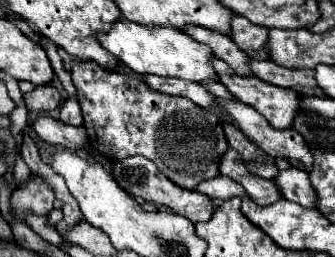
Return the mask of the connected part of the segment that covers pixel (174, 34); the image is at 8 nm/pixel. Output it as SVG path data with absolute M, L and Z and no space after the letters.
M119 17L107 33L97 33L97 39L107 51L111 51L119 61L123 61L127 67L131 67L139 75L155 73L155 75L169 75L169 77L179 77L195 83L217 79L211 67L211 57L213 57L211 49L207 45L197 43L195 39L191 39L179 29L145 27Z

